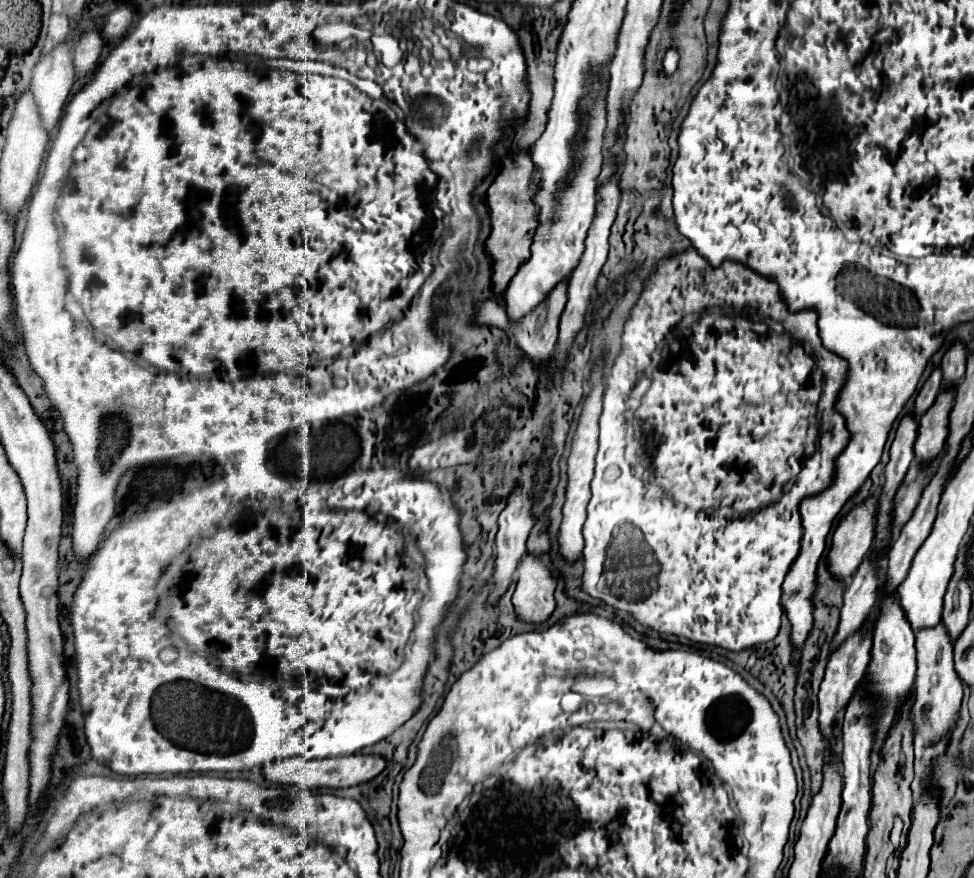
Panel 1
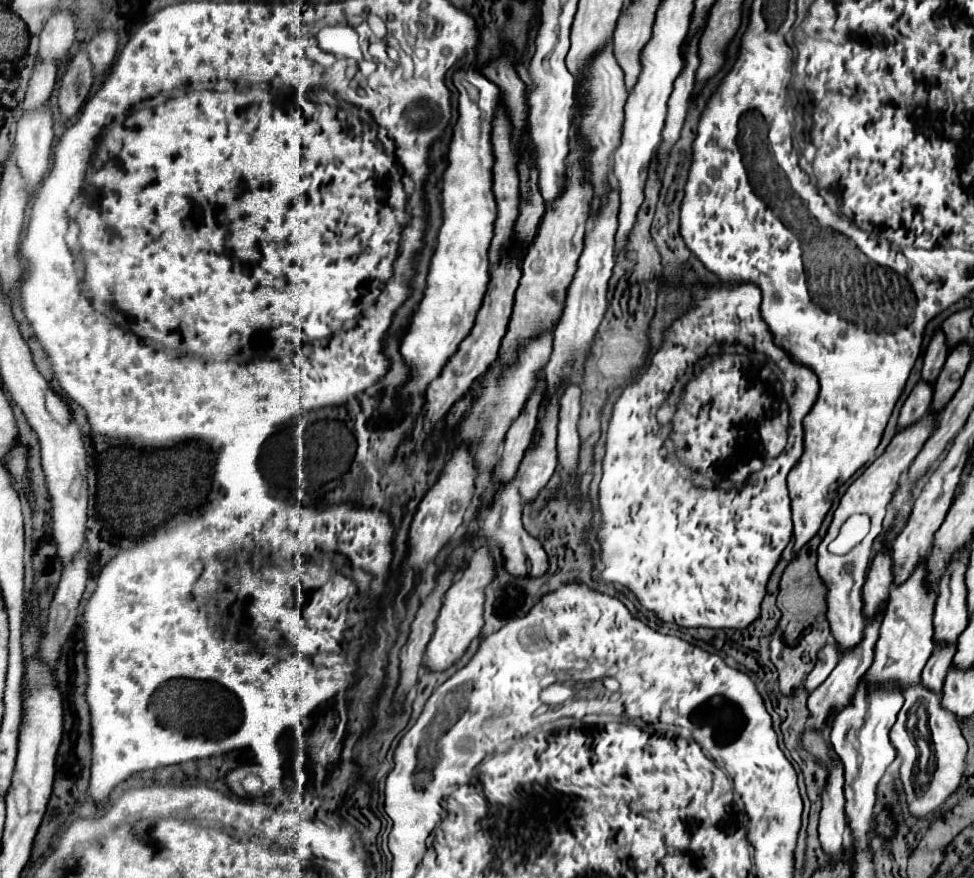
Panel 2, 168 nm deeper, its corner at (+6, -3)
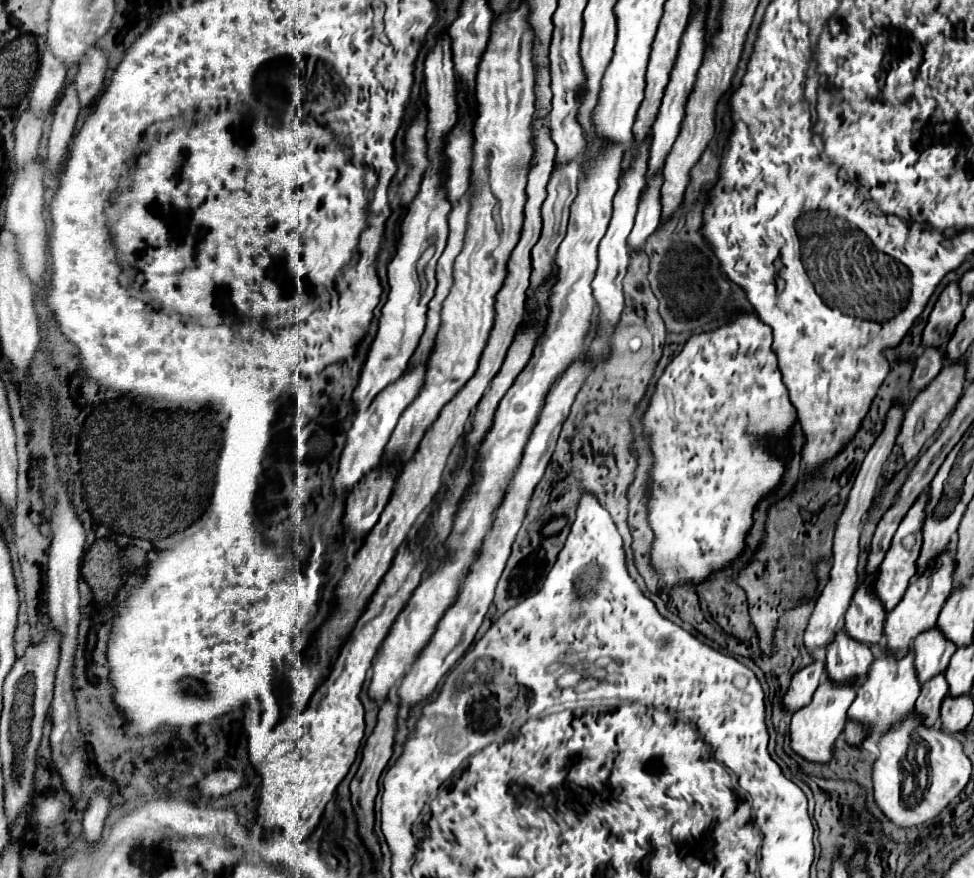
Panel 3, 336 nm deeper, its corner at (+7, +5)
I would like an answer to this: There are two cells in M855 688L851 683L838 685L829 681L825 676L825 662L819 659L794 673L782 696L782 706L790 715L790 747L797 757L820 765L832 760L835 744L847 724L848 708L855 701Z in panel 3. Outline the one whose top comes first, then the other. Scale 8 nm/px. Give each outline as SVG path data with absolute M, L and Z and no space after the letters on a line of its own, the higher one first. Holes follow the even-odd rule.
M819 659L813 660L794 673L788 690L782 696L782 706L785 712L791 715L810 704L816 688L825 678L825 662Z
M825 678L818 688L816 688L812 696L812 702L800 709L800 711L796 711L796 713L790 715L788 721L790 747L797 757L820 765L829 763L832 760L835 744L847 724L848 708L855 701L855 688L851 683L838 685Z

